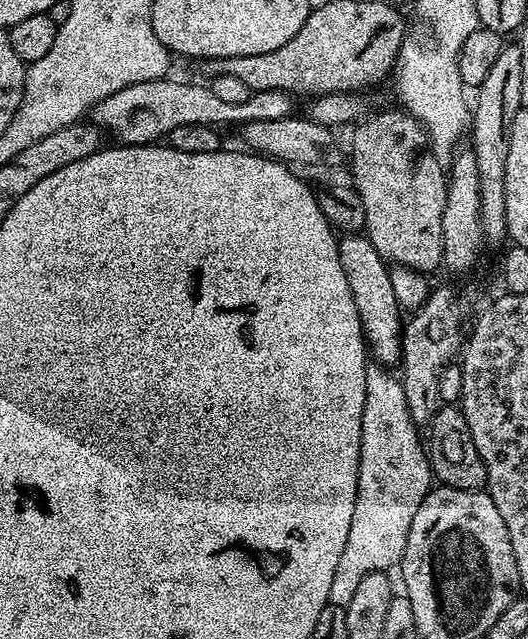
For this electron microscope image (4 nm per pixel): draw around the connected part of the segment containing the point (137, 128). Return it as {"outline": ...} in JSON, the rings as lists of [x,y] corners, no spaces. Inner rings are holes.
{"outline":[[[175,77],[140,81],[112,93],[96,104],[92,112],[92,123],[103,132],[111,131],[122,145],[154,145],[165,140],[179,125],[208,125],[221,128],[221,123],[243,125],[254,121],[273,121],[295,114],[295,100],[289,91],[255,91],[248,101],[231,105],[216,98],[216,93],[205,83],[181,83]]]}

